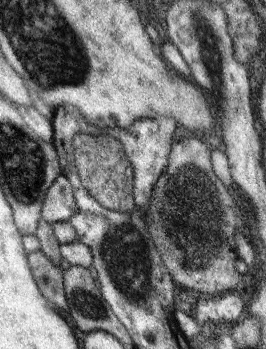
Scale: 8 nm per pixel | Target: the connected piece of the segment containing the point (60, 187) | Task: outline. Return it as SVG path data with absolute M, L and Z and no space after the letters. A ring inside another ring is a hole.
M63 173L49 187L42 208L42 219L49 223L67 222L79 212L73 188Z

